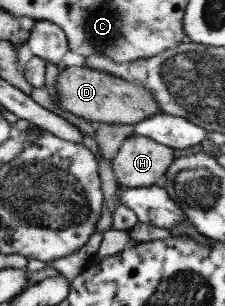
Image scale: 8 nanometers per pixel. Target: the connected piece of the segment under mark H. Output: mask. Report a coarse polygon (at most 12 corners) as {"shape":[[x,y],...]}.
{"shape":[[134,134],[111,160],[119,187],[157,185],[176,155]]}

